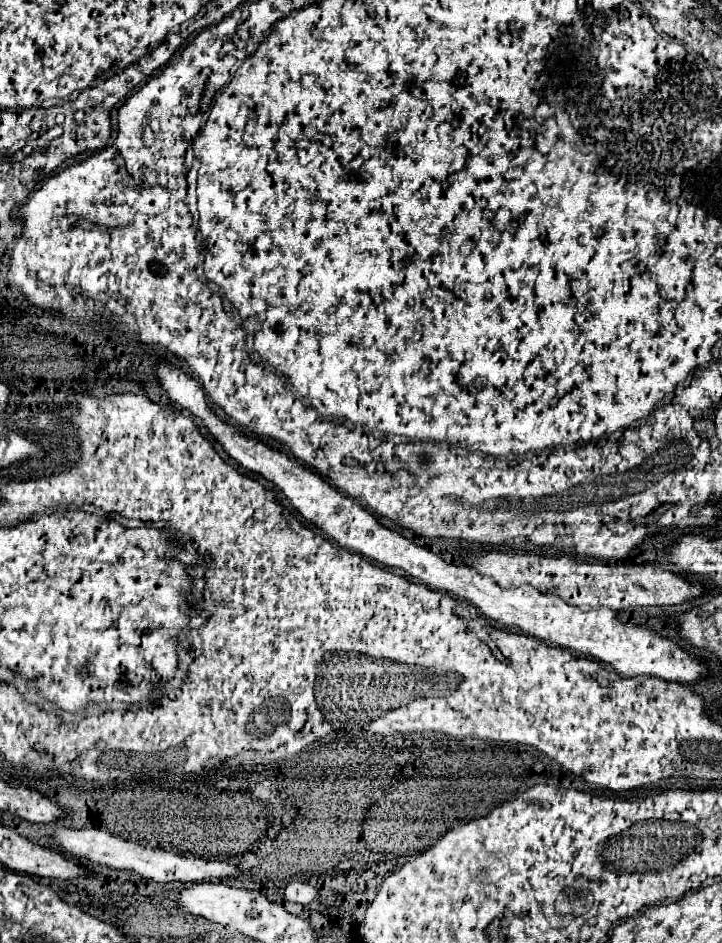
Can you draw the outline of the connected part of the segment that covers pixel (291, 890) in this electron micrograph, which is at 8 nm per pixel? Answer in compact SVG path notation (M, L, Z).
M293 882L287 886L285 890L285 898L289 902L295 902L295 904L311 904L313 898L315 898L315 888L311 884L301 884L301 882Z

